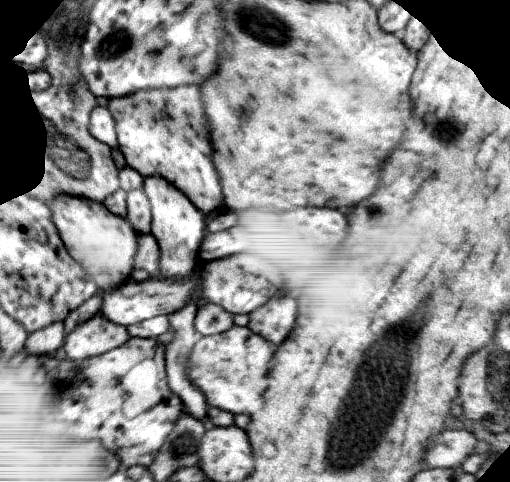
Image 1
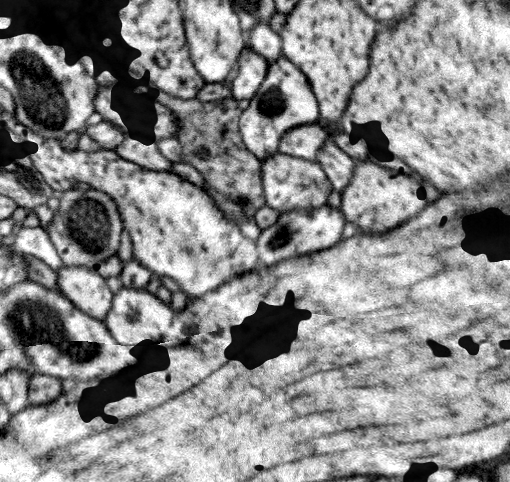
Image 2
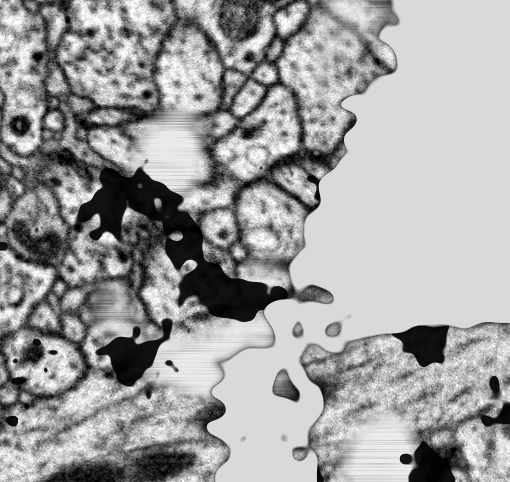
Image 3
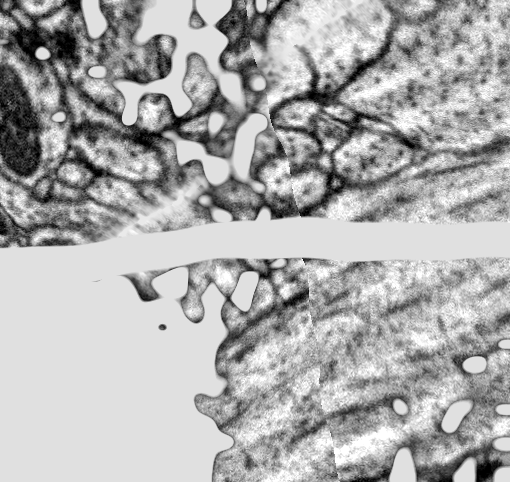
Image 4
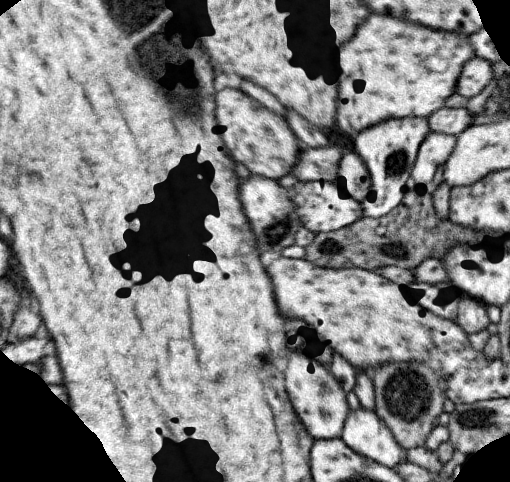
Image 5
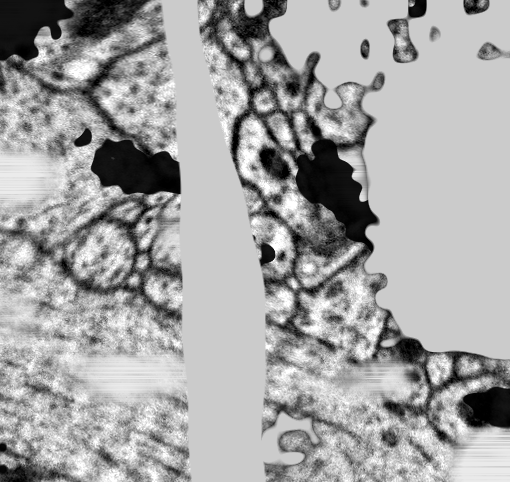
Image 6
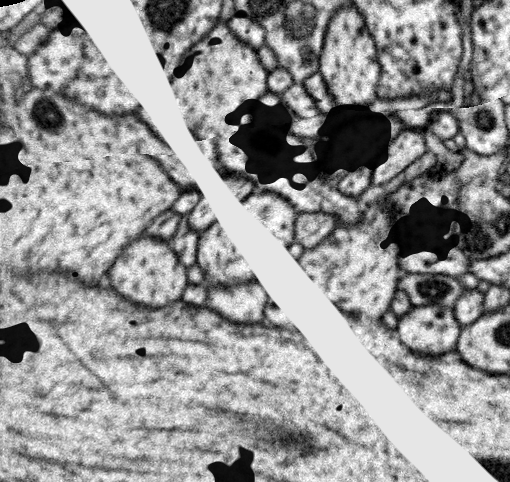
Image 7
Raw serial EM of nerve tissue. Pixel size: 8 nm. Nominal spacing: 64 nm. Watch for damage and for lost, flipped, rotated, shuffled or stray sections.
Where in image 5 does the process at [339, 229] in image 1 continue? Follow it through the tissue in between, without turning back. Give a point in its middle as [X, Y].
[255, 139]

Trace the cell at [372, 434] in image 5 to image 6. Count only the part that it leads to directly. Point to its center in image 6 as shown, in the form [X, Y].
[440, 367]

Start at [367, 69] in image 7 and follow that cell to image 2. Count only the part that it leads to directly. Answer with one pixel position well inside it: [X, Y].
[213, 39]

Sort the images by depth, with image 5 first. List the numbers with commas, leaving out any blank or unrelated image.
5, 2, 4, 6, 7, 3, 1

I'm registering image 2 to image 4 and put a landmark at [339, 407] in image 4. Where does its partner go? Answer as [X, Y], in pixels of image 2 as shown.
[373, 401]

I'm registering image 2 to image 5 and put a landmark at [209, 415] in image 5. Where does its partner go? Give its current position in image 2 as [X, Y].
[232, 400]

